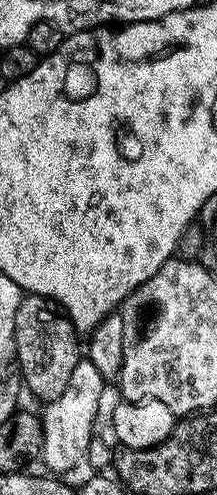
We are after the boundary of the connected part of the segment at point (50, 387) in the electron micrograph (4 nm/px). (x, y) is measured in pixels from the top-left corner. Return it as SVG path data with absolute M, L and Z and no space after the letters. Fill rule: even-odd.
M25 294L20 300L20 308L16 314L16 350L17 356L24 360L20 367L24 370L24 383L37 395L50 404L57 399L70 385L70 377L81 361L78 332L71 319L53 300L43 295Z

